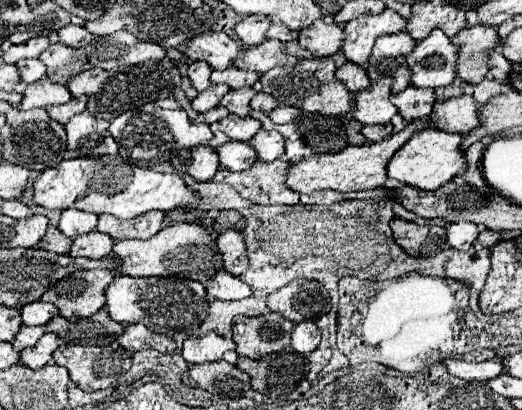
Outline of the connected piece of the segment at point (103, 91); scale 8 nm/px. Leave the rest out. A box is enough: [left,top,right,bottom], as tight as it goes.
[68,58,180,120]

